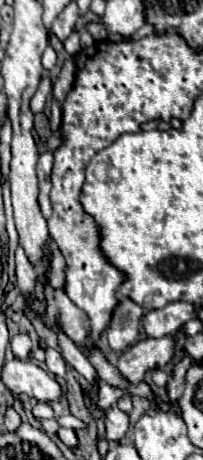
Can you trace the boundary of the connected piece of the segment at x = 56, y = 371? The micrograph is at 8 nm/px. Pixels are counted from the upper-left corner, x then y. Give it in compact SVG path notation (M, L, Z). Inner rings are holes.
M46 348L46 366L48 366L48 372L54 374L56 378L66 376L66 362L60 356L60 352L54 348Z

